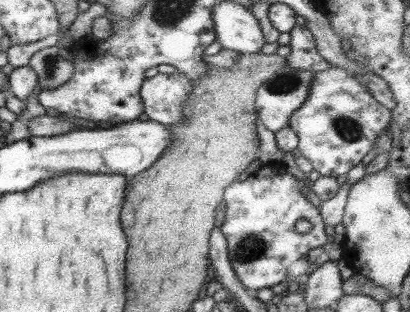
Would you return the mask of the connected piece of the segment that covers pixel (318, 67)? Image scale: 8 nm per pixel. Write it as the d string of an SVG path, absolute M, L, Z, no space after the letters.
M294 26L289 32L288 45L290 53L284 57L285 64L294 70L322 72L328 63L320 58L316 50L315 40L306 27Z

